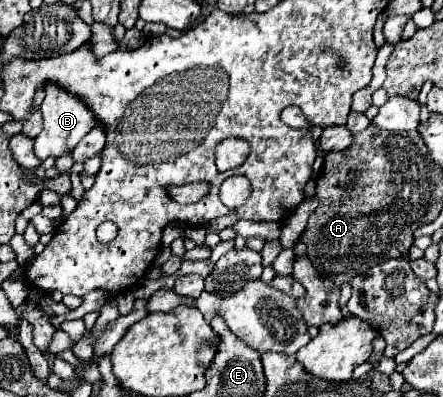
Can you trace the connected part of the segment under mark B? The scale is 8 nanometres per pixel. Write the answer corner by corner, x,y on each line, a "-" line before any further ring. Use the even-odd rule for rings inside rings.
46,85
44,87
46,91
46,97
40,105
40,111
42,111
42,117
44,117
44,129
42,133
34,139
34,155
44,161
48,157
62,157
62,155
68,155
80,141
84,135
90,133
90,129
96,127
96,119
94,115
88,111
88,107
74,95
54,87
54,85

